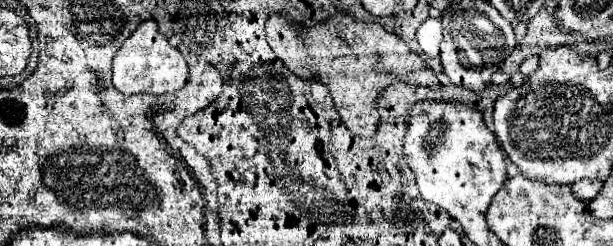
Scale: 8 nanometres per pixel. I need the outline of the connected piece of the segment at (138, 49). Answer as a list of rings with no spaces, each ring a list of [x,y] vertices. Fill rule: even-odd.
[[[143,21],[133,35],[123,43],[113,59],[113,87],[123,95],[137,95],[137,93],[175,93],[185,87],[187,83],[187,61],[185,57],[173,49],[167,37],[159,31],[155,21]]]

